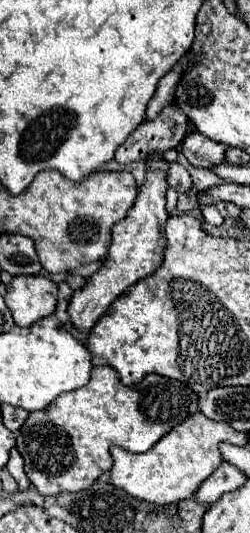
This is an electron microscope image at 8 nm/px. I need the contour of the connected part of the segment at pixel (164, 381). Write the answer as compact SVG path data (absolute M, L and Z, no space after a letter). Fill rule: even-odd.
M94 367L90 381L74 391L58 395L50 407L30 413L30 417L24 421L18 437L16 437L16 449L24 457L26 463L26 475L30 483L36 487L40 495L56 495L62 491L84 491L88 489L102 473L110 471L112 457L110 447L120 445L122 449L128 449L132 453L144 453L160 437L164 437L168 431L172 431L178 423L186 421L190 415L200 411L198 395L182 381L160 377L160 375L148 375L144 381L140 381L134 389L118 383L118 375L110 367Z

